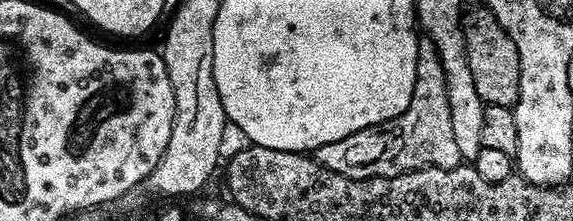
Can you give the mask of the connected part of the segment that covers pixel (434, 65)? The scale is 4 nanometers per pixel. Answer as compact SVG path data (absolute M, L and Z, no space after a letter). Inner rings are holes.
M429 40L419 41L418 63L416 64L416 88L412 88L412 100L400 116L382 123L380 126L369 126L360 132L352 132L344 140L324 144L312 152L312 157L324 168L352 180L365 178L395 178L420 168L456 168L463 165L464 159L460 147L452 137L452 111L448 109L448 88L444 84L444 68L438 59L436 48Z

